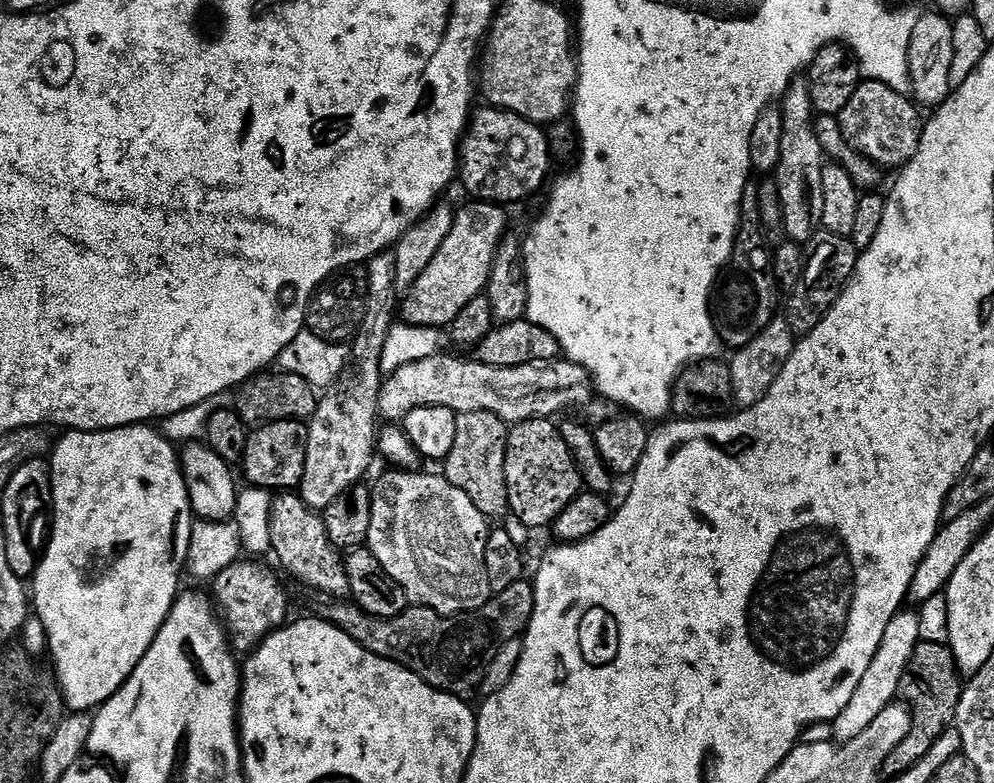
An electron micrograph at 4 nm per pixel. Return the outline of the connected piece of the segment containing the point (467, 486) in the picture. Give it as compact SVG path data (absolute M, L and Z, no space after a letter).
M462 412L456 417L458 430L454 434L454 447L442 461L442 475L449 480L485 518L509 515L506 490L506 446L509 425L489 412Z

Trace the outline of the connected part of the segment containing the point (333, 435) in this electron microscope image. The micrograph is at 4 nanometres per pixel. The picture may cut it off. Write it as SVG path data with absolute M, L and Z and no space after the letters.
M391 251L380 252L366 265L366 314L360 330L351 341L351 361L335 384L319 397L316 412L307 421L308 439L306 446L306 470L302 472L302 482L298 495L306 506L323 513L330 502L346 494L346 490L365 479L372 455L378 452L378 405L382 373L380 359L382 346L386 346L386 334L398 316L398 293L394 278L396 257Z

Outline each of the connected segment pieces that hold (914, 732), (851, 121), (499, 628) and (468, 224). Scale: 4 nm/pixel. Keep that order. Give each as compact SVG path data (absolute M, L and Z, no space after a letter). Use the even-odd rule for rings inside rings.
M921 643L916 647L916 653L913 654L908 668L904 672L904 677L900 682L899 695L903 703L907 704L912 710L912 729L905 740L900 743L898 756L904 759L905 765L914 764L917 760L924 757L924 753L931 748L932 743L942 735L948 728L953 727L956 722L956 711L960 701L962 691L962 676L958 671L953 658L952 650L947 644L926 644Z
M864 80L838 115L840 129L855 152L861 152L881 169L899 170L914 158L922 131L921 109L909 97L890 90L877 80Z
M520 579L514 586L506 586L506 590L497 592L482 606L473 612L459 612L457 616L444 616L441 612L435 612L432 608L422 608L419 606L408 606L404 612L396 617L374 617L363 609L357 607L355 603L340 604L344 602L332 602L326 613L327 619L331 623L337 624L354 642L361 644L370 654L378 654L422 678L430 686L442 690L446 694L456 696L460 700L471 701L475 692L481 691L484 683L484 675L494 662L494 652L503 644L511 640L519 640L528 628L530 618L534 614L534 587L527 584L527 579Z
M468 203L472 204L455 213L454 226L450 234L446 234L446 242L442 242L438 254L434 254L430 266L422 270L422 278L418 278L403 297L402 316L407 323L443 329L443 324L451 326L458 313L470 306L474 298L485 295L496 251L509 231L508 216L499 204Z

